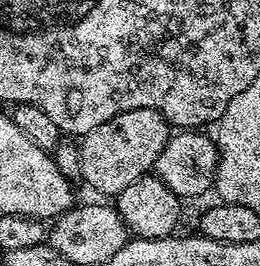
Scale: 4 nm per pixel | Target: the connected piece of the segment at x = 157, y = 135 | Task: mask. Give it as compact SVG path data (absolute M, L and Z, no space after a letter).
M129 110L109 118L97 130L82 137L78 145L80 154L82 183L100 192L100 197L114 198L125 186L133 186L154 169L157 154L165 150L173 135L172 125L157 110Z

